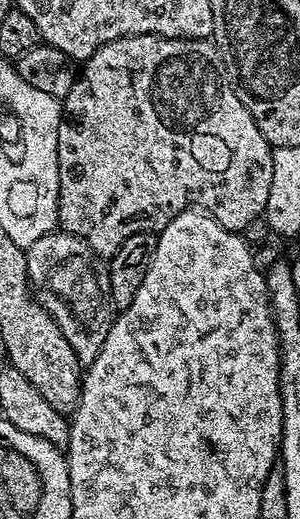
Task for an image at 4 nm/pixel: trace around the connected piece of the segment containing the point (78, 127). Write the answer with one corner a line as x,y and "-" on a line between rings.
134,34
131,38
119,38
113,42
106,43
105,46
99,46
99,48
90,55
87,62
83,63
76,83
70,88
68,95
62,99
62,113
60,115
60,123
58,124
58,180
60,181
60,216
58,226
63,233
75,234
76,237
82,238
84,243
87,244
95,254
111,256
116,253
118,247
121,246
130,235
145,232
159,232
162,228
166,228
166,224
170,224
170,220
174,220
174,216
178,216
184,210
189,209
190,203
207,210
208,213
215,216
227,230
235,230
237,232
244,232
244,229
246,229
256,217
259,219
261,215
263,215
270,195
273,147
268,145
268,141
262,136
262,132
258,128
254,116
248,111
248,102
245,101
245,99
240,99
239,96
236,95
236,90
232,87
231,80
220,71
220,54
216,51
214,43
215,41
205,40
203,38
163,38
157,34

